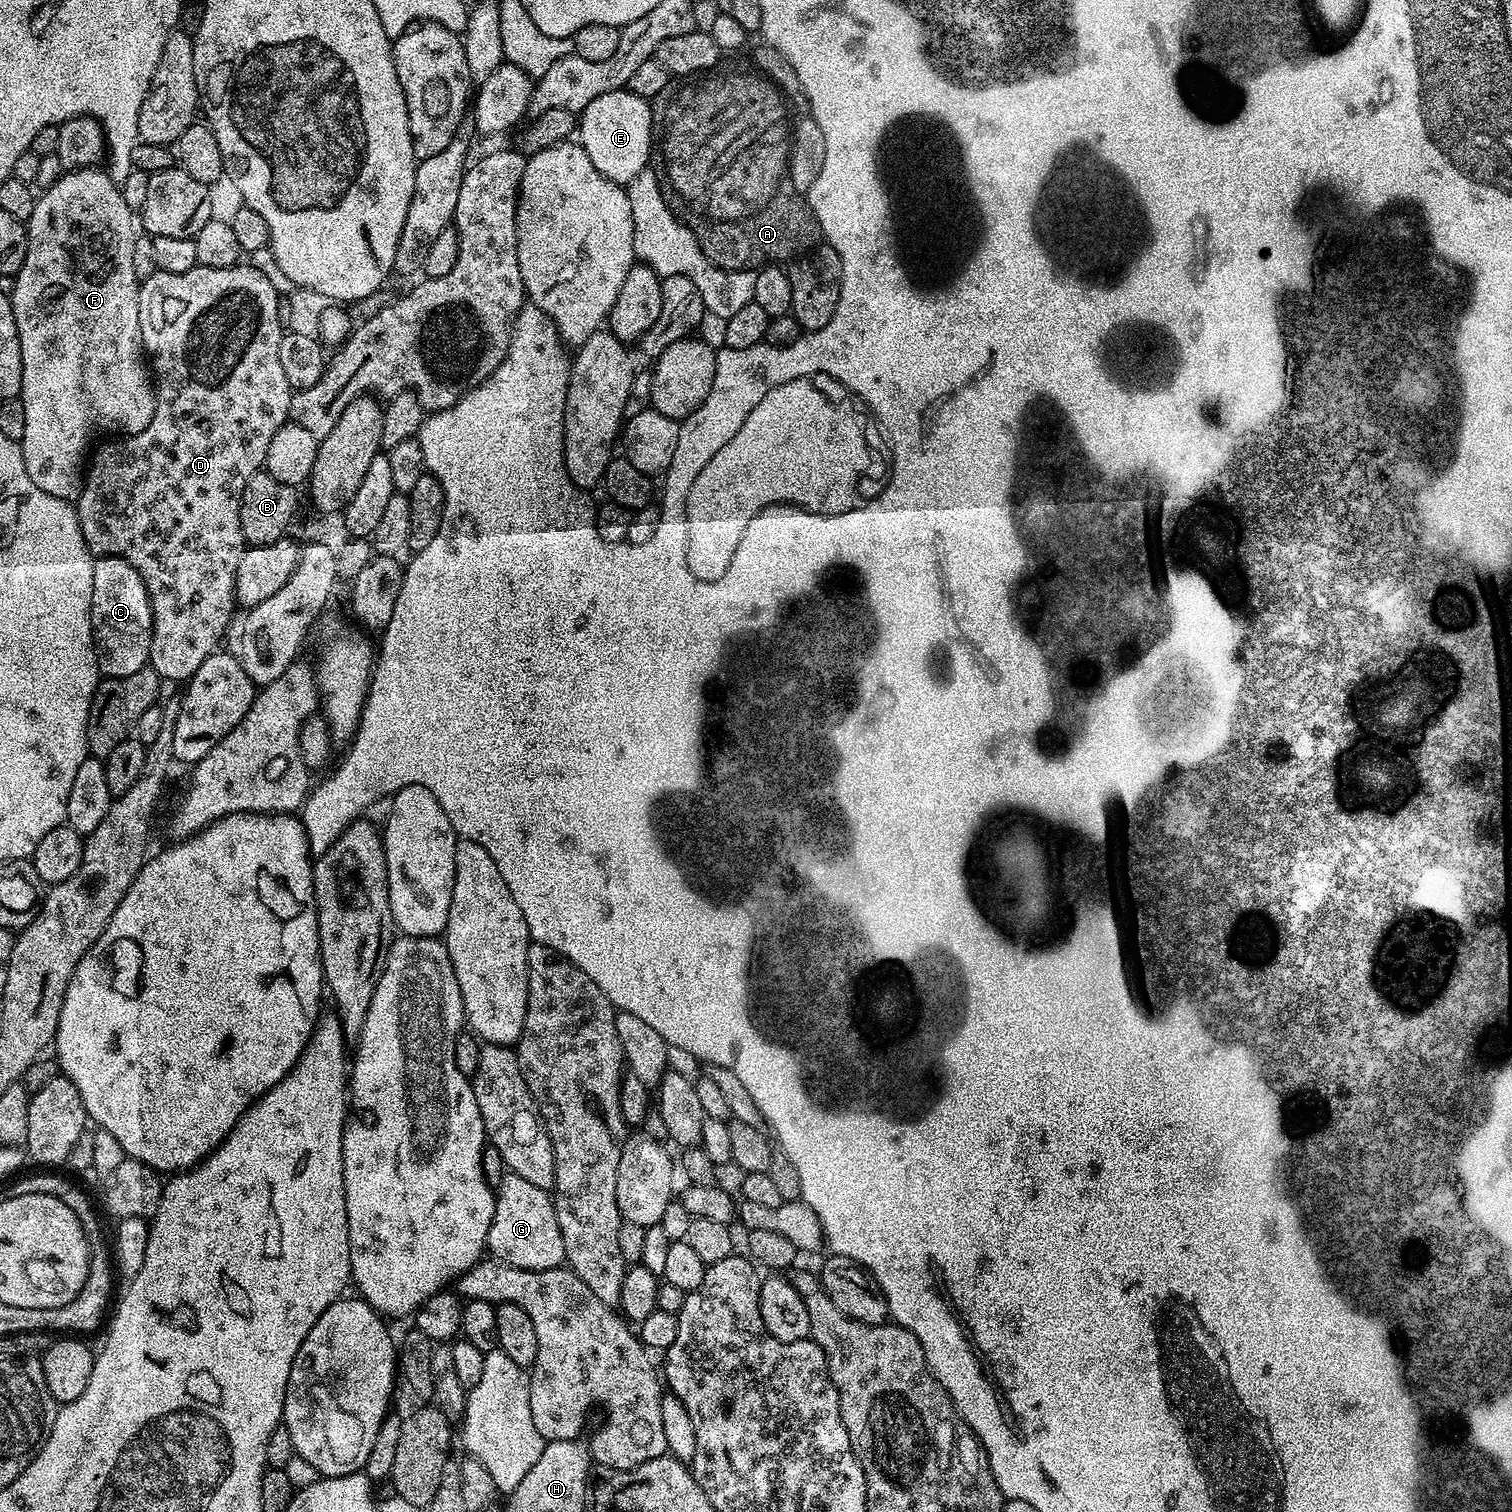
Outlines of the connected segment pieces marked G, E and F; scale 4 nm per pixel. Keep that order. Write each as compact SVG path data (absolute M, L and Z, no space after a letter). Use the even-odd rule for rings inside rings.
M510 1171L503 1173L500 1185L495 1185L496 1205L490 1222L486 1248L501 1264L522 1270L550 1270L565 1263L562 1230L558 1230L558 1214L552 1205L549 1189L534 1186L526 1178Z
M622 87L594 98L594 102L579 113L580 147L586 150L596 169L615 184L627 186L639 172L649 167L648 155L654 152L654 126L652 130L652 108L648 104L651 103L645 97Z
M100 166L65 171L49 188L43 189L35 199L33 214L26 223L28 229L26 262L22 262L22 270L18 270L15 274L14 290L10 297L14 310L14 322L18 326L18 338L22 346L22 390L18 399L26 410L26 434L20 441L20 448L24 451L26 474L30 474L30 479L33 480L34 486L38 486L38 490L46 490L46 494L54 494L54 498L75 502L84 488L86 461L93 447L92 440L99 441L104 437L137 436L142 430L146 430L146 426L150 426L150 418L154 418L156 390L142 342L142 326L138 322L141 281L137 280L134 274L134 242L138 232L137 229L132 229L134 209L126 206L126 198L122 198L120 185L113 182L112 177Z

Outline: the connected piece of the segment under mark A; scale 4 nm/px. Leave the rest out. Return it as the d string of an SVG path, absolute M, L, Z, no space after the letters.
M663 163L659 165L658 175L660 189L672 213L687 224L708 261L717 268L738 272L791 262L817 247L821 239L820 225L808 207L807 199L796 200L796 192L792 192L784 168L780 168L780 176L776 176L776 184L772 184L772 192L768 192L764 204L756 204L756 208L744 212L744 216L712 216L712 212L703 212L688 200L688 196L684 196L684 192L680 192L680 188L676 188L676 180L672 180L668 167Z

